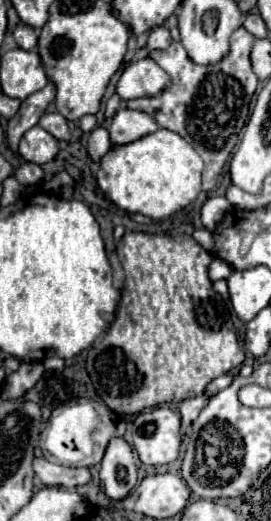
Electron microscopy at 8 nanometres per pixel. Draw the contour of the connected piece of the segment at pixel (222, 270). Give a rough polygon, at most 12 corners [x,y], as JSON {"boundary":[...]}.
{"boundary":[[214,258],[208,272],[210,280],[226,280],[232,268]]}

